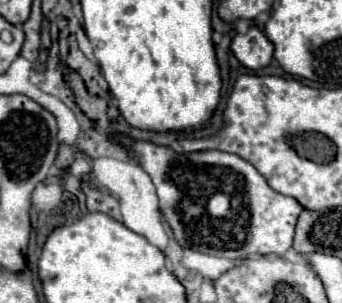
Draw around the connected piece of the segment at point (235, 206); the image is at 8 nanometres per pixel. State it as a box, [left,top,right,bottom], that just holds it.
[114,135,302,261]

